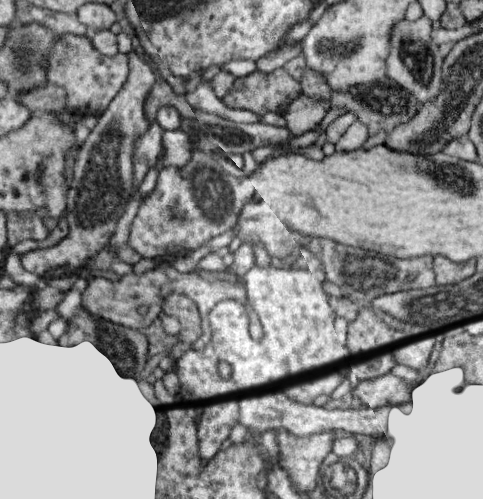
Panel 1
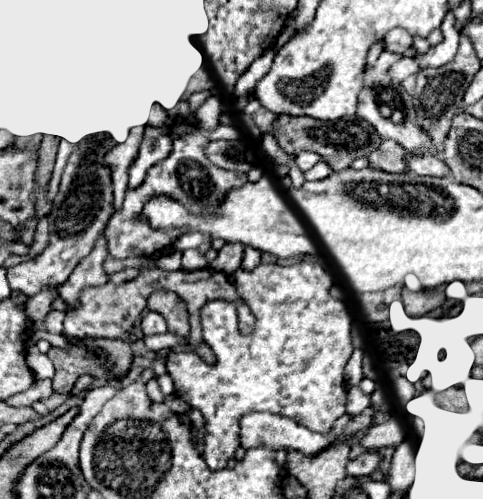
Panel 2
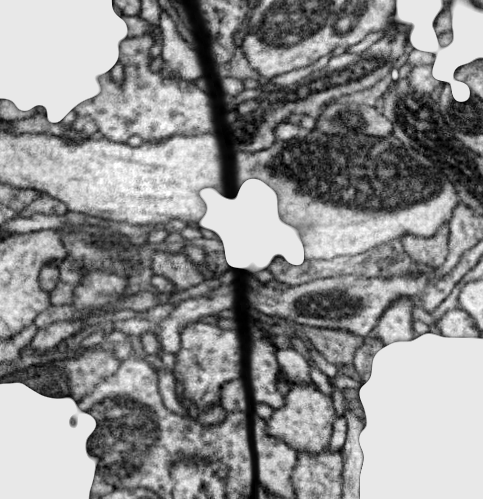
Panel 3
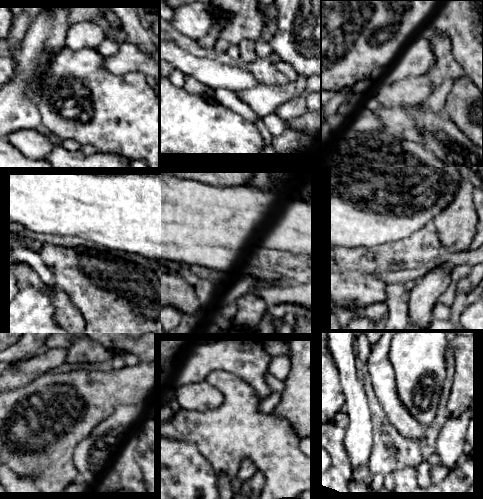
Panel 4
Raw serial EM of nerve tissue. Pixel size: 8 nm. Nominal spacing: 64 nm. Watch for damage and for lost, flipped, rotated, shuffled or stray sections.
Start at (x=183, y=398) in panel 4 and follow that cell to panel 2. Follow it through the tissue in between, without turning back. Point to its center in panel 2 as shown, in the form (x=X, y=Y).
(x=258, y=430)

